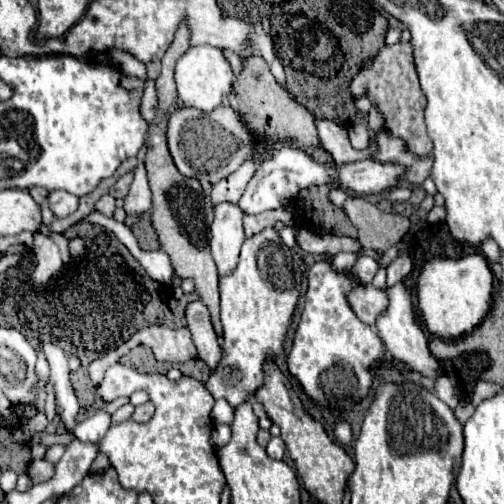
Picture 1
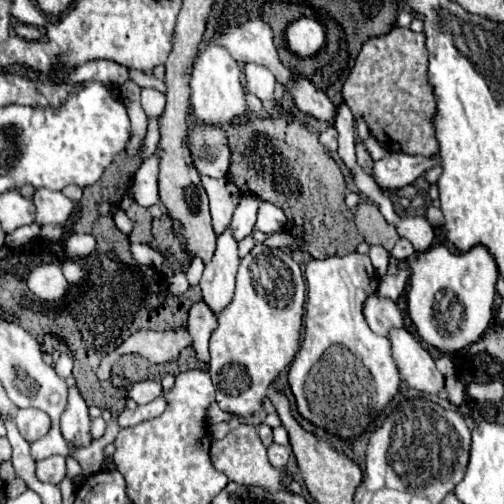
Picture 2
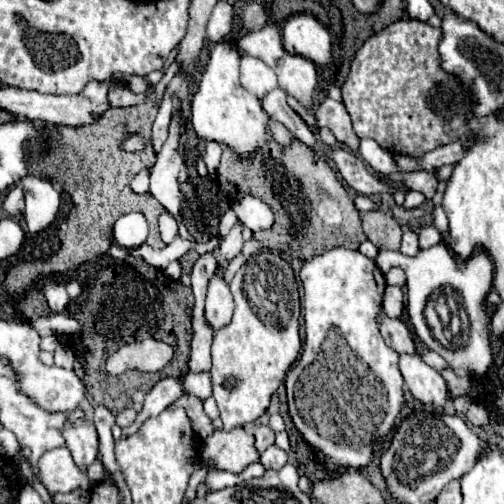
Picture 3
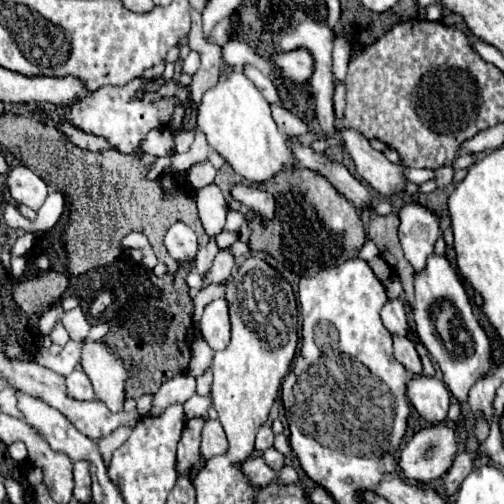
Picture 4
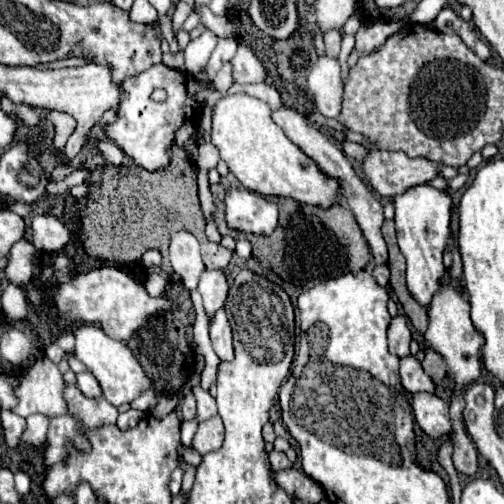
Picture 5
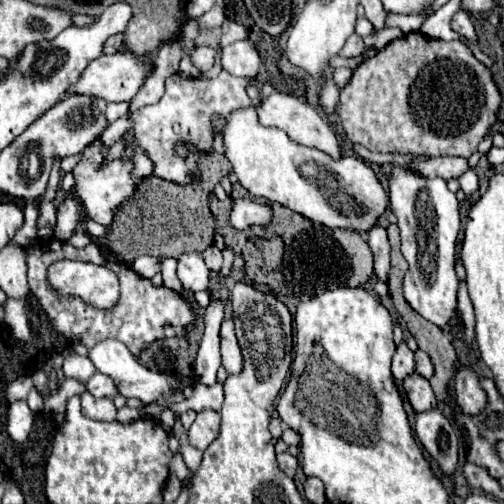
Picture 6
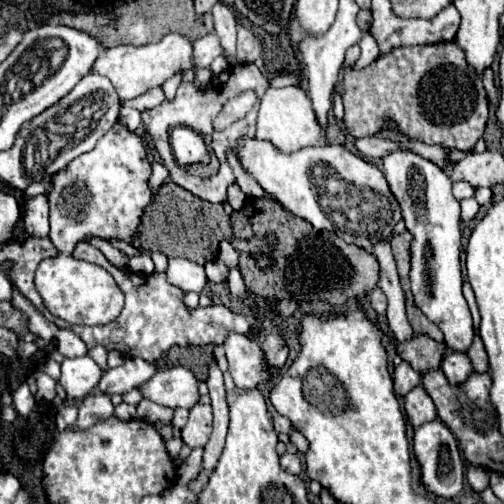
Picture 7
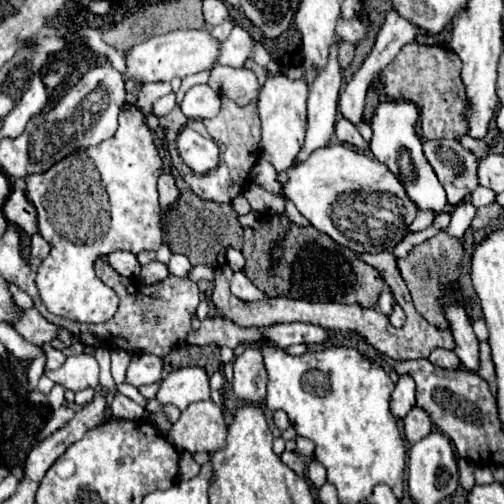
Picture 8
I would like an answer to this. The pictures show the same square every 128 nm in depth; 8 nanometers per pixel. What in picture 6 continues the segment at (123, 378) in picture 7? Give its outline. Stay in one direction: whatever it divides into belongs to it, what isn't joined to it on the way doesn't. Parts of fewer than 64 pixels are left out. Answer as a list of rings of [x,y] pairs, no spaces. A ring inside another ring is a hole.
[[[96,372],[88,382],[86,382],[86,390],[92,394],[92,396],[96,396],[96,398],[112,398],[114,394],[116,394],[116,386],[114,386],[114,382],[108,378],[108,376],[104,376],[104,374],[100,374],[100,372]]]

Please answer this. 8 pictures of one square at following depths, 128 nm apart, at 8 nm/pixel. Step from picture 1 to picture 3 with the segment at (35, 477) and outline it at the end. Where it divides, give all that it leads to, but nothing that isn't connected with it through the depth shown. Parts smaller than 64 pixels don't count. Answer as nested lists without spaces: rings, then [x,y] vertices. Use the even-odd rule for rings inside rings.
[[[54,448],[44,452],[38,462],[38,478],[50,494],[90,488],[88,476],[76,468],[68,448]]]

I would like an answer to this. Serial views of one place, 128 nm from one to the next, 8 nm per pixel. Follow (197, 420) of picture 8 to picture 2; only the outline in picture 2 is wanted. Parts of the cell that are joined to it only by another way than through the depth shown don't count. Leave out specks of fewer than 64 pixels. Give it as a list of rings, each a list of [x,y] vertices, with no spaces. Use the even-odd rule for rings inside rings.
[[[240,424],[236,428],[232,428],[226,438],[214,440],[210,456],[212,456],[214,468],[224,472],[228,476],[228,480],[232,480],[236,484],[262,486],[262,488],[268,488],[268,492],[276,492],[282,488],[282,472],[284,470],[272,468],[272,464],[268,462],[268,456],[266,456],[266,448],[260,442],[258,432],[252,424]]]

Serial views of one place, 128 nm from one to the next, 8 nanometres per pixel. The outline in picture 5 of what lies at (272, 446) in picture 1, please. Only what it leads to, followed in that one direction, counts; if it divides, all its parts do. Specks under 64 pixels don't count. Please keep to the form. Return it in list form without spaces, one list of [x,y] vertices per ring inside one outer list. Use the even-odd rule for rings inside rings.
[[[272,450],[272,452],[268,454],[268,460],[270,460],[270,466],[272,466],[274,470],[284,470],[284,468],[290,468],[290,466],[292,466],[290,460],[286,458],[286,454],[276,452],[276,450]]]

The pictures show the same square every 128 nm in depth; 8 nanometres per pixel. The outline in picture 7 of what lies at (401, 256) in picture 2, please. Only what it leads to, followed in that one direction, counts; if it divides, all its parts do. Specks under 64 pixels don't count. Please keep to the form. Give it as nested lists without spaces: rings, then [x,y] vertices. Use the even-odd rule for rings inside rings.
[[[396,150],[384,158],[384,174],[390,186],[390,192],[396,196],[400,208],[402,208],[402,218],[406,222],[408,232],[412,234],[410,242],[410,282],[412,282],[412,294],[414,294],[414,304],[422,310],[422,314],[434,322],[442,332],[446,346],[456,350],[456,352],[466,352],[472,344],[472,316],[468,310],[468,304],[462,296],[462,274],[460,274],[460,202],[452,196],[452,180],[430,160],[412,154],[412,152],[402,152]]]

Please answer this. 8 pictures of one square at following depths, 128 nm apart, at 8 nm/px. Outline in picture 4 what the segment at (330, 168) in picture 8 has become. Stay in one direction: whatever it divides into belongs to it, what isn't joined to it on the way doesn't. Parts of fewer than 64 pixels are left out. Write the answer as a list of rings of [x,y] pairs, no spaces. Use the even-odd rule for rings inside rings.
[[[226,62],[220,64],[216,86],[206,90],[198,104],[196,130],[206,134],[208,144],[226,158],[234,172],[250,182],[264,182],[280,172],[282,166],[296,164],[292,150],[286,144],[286,136],[272,120],[270,104],[242,72]]]

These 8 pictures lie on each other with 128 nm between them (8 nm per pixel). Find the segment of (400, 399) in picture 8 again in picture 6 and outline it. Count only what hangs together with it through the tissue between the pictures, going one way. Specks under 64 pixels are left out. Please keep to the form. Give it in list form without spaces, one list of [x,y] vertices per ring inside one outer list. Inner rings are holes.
[[[402,340],[392,356],[392,374],[396,380],[404,380],[412,372],[414,372],[414,354],[406,346],[406,340]]]

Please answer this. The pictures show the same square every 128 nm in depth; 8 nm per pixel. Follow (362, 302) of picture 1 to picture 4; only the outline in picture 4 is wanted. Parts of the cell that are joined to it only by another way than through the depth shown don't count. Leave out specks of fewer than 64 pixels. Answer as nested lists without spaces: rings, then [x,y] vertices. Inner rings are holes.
[[[392,336],[394,338],[394,358],[412,374],[422,374],[422,362],[414,348],[414,342],[406,336]]]

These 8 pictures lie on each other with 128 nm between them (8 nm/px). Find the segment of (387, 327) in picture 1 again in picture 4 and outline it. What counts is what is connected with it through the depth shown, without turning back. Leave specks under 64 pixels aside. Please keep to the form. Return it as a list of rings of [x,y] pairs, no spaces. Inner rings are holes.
[[[416,374],[410,376],[406,386],[408,398],[422,418],[432,424],[438,424],[446,418],[450,406],[450,392],[442,380],[426,374]]]

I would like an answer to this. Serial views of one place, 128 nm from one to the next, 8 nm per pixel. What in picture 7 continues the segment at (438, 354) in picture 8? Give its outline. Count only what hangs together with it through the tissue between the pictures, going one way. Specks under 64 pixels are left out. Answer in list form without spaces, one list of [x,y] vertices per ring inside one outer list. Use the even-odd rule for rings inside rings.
[[[452,352],[452,356],[446,356],[442,362],[442,372],[446,374],[450,384],[464,384],[464,380],[472,374],[472,364],[466,354]]]

